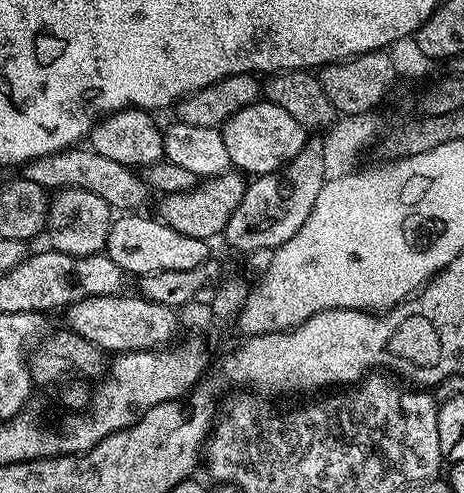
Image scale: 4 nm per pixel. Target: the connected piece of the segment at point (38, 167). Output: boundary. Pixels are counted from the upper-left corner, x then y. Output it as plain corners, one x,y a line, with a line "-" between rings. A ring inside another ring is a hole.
88,147
64,149
40,157
38,161
29,162
23,169
27,180
39,183
46,191
82,189
91,191
91,195
99,195
99,199
106,201
114,211
141,211
149,201
151,190
138,174
136,177
133,173
136,172
130,166
115,163
115,159
107,159
107,155
99,155

